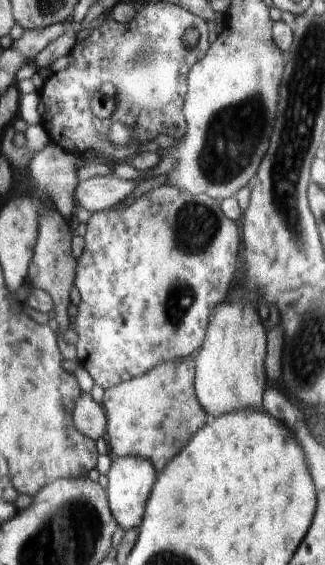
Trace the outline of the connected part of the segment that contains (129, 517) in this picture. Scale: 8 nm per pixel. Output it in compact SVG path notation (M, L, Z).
M140 456L114 457L108 477L108 495L112 495L112 511L119 519L122 529L137 529L146 515L148 498L151 497L152 485L155 485L156 471L154 463Z

